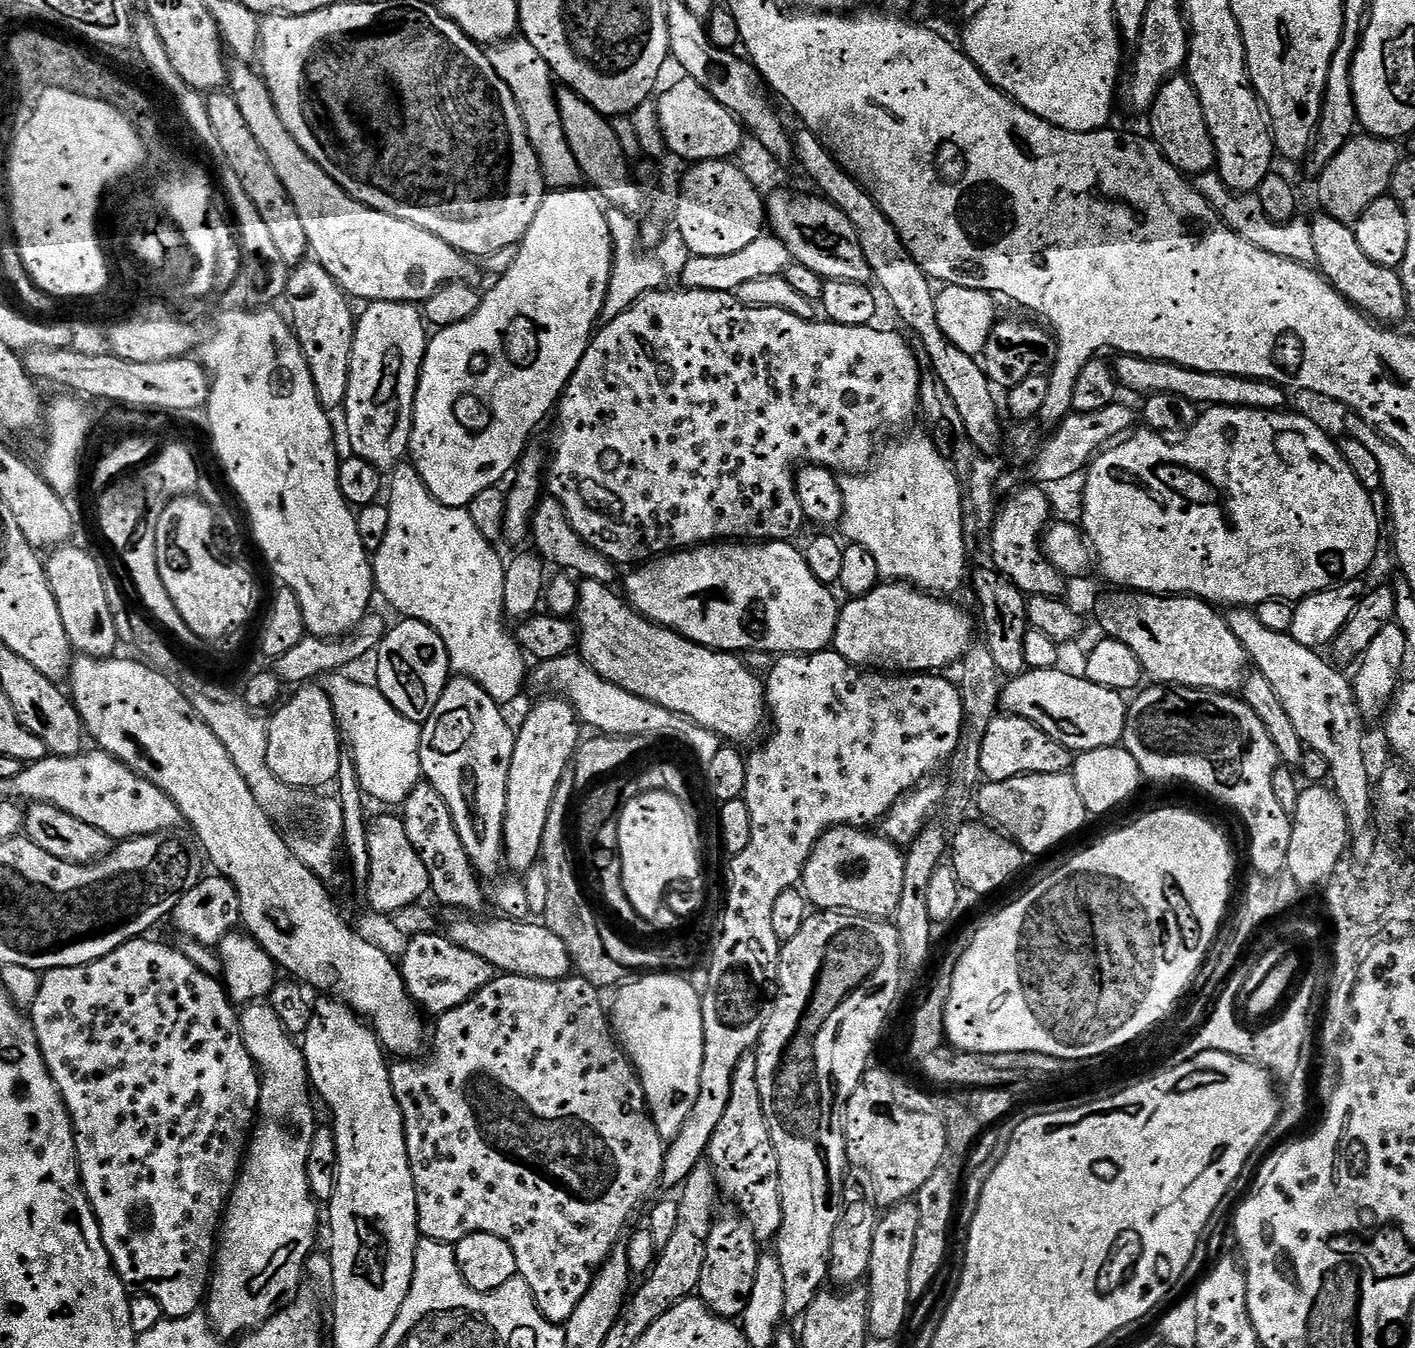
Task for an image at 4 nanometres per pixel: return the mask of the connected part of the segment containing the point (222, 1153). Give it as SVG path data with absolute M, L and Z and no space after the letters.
M137 938L130 942L126 942L122 946L118 946L118 950L106 954L106 958L98 958L86 966L55 968L54 970L43 973L40 978L38 998L34 998L34 1002L30 1009L30 1019L32 1022L32 1029L36 1035L36 1041L40 1047L40 1053L48 1067L48 1073L52 1075L52 1080L60 1091L60 1097L64 1099L64 1105L67 1106L68 1113L72 1116L72 1132L76 1136L76 1161L80 1163L80 1183L84 1185L84 1192L88 1196L90 1203L92 1203L96 1221L100 1223L102 1242L110 1254L112 1266L116 1269L118 1275L120 1275L120 1281L123 1282L125 1286L132 1290L139 1290L143 1295L158 1298L158 1302L162 1306L165 1317L177 1320L183 1316L190 1315L191 1312L197 1311L197 1309L205 1303L206 1293L212 1279L214 1257L218 1247L218 1233L222 1227L222 1217L226 1211L226 1205L229 1196L232 1194L232 1189L235 1188L238 1183L242 1161L250 1143L250 1133L253 1131L254 1121L258 1116L258 1109L260 1107L261 1075L255 1062L252 1061L252 1055L246 1050L243 1038L240 1037L240 1018L237 1009L234 1007L233 1001L230 999L227 991L222 987L221 981L213 978L209 973L203 972L201 968L193 962L191 955L184 953L183 956L178 949L171 948L168 944L159 944L156 940L148 939L152 938Z

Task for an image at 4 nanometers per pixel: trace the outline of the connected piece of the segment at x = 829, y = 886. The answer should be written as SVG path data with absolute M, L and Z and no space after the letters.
M841 824L839 828L831 828L818 838L804 867L802 891L809 905L816 910L843 910L854 912L857 916L884 918L895 913L898 902L902 898L904 857L905 853L887 836L883 834L875 836L872 830L865 830L863 827L851 824Z

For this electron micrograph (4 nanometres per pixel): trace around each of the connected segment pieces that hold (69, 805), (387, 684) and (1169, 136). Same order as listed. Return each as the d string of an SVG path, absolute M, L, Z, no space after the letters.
M85 750L79 756L49 754L43 760L31 761L21 767L14 779L7 781L7 795L20 802L49 804L69 812L86 822L86 826L94 826L113 838L153 836L156 832L171 832L181 827L178 806L158 786L131 772L108 752L95 751Z
M407 618L393 623L385 634L380 647L374 653L376 660L375 687L413 724L423 725L425 720L434 714L434 706L438 706L438 698L442 698L442 690L450 679L448 651L442 638L430 626L421 620Z
M1177 74L1167 80L1158 92L1150 109L1152 116L1151 139L1160 147L1160 153L1167 158L1178 171L1195 178L1210 172L1216 166L1216 151L1210 130L1206 126L1206 118L1202 110L1202 102L1189 82L1187 75Z

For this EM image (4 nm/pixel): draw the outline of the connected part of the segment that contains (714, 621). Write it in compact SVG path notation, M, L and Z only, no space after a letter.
M709 542L703 546L693 546L687 550L677 550L671 554L661 555L643 566L636 566L624 580L623 595L629 604L646 620L671 628L679 636L692 640L717 652L745 654L744 652L776 652L775 654L795 654L807 656L813 652L825 651L831 645L836 633L836 623L840 617L841 605L836 604L837 593L829 585L820 584L818 578L811 573L810 566L805 560L805 553L795 548L792 542Z

